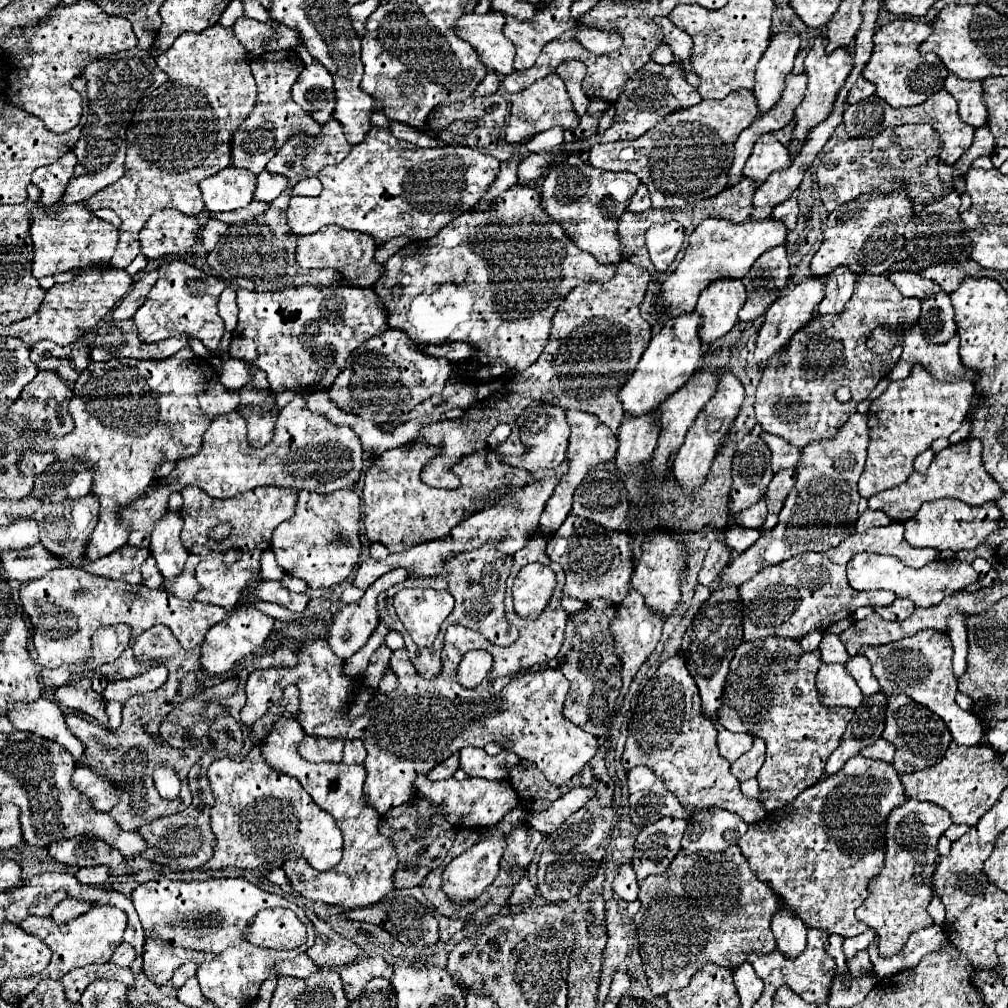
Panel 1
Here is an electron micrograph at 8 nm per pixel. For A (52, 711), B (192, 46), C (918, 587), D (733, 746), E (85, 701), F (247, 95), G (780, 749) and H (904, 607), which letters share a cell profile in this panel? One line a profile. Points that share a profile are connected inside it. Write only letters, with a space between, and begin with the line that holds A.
A
B F
C
D
E
G
H

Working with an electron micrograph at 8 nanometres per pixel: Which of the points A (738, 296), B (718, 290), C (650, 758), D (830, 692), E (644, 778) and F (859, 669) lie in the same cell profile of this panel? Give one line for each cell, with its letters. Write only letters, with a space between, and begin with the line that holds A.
A B
C
D
E
F

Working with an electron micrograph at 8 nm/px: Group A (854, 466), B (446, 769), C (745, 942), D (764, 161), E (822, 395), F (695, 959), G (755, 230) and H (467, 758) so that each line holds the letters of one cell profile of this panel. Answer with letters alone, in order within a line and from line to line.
A
B
C F
D
E
G
H

